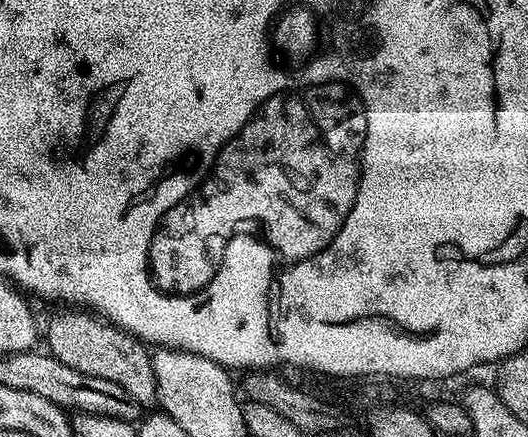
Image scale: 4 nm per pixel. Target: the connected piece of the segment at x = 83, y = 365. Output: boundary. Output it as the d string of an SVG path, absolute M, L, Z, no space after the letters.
M86 309L60 310L63 311L53 315L51 323L45 326L46 349L54 358L61 360L61 364L69 364L69 368L85 376L101 376L103 380L121 384L121 388L125 388L125 392L129 392L129 396L133 396L141 408L151 408L158 403L157 377L154 376L151 363L152 351L140 339Z

